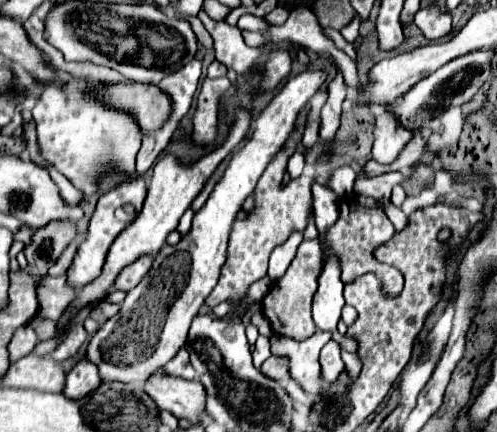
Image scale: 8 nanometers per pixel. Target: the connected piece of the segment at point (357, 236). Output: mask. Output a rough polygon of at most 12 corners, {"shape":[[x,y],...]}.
{"shape":[[345,196],[327,232],[341,260],[341,280],[372,272],[389,296],[402,273],[378,262],[375,248],[391,240],[381,204]]}

